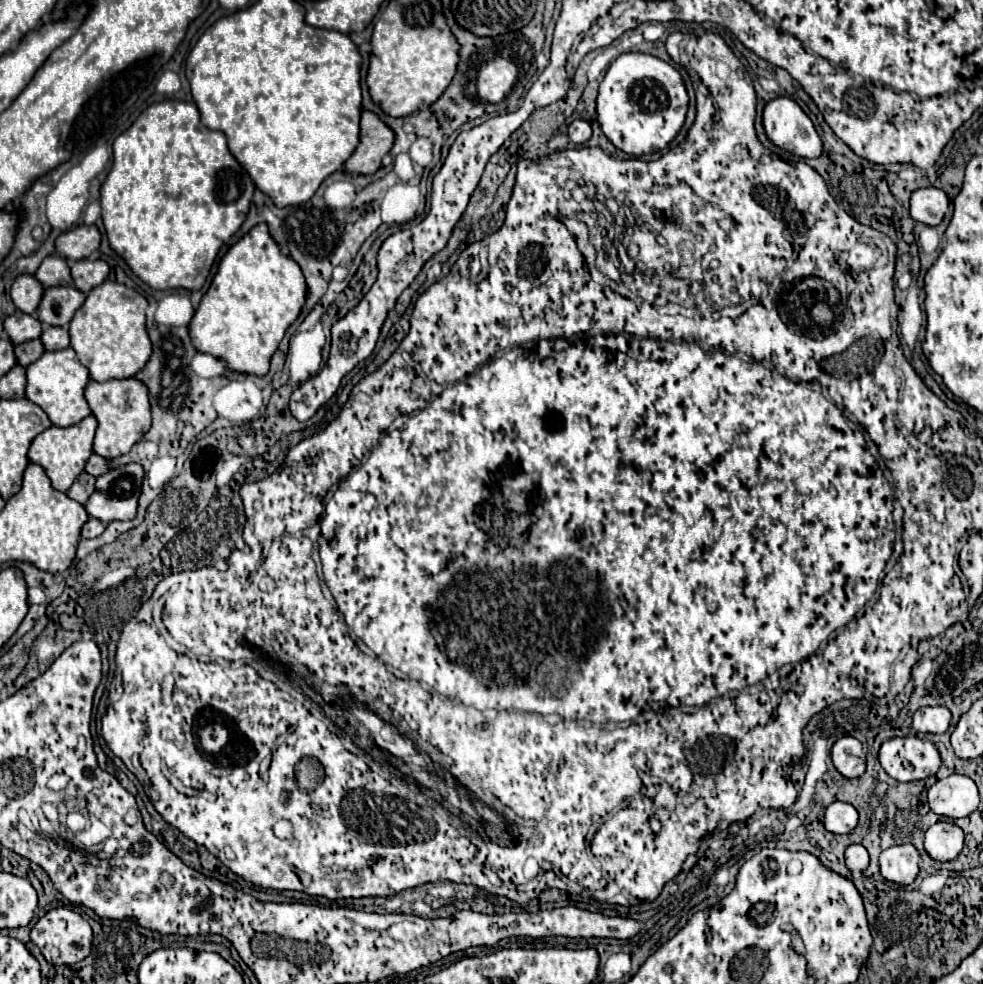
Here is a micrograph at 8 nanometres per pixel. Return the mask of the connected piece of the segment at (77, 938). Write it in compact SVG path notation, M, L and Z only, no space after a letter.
M58 906L50 912L46 912L36 926L32 928L32 942L40 948L44 958L50 964L74 964L84 960L92 950L92 928L90 924L74 910Z

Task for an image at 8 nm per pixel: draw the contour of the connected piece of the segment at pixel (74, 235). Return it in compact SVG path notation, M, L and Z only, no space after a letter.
M80 224L74 230L68 230L58 236L56 252L68 260L88 258L94 250L100 248L102 234L94 224Z

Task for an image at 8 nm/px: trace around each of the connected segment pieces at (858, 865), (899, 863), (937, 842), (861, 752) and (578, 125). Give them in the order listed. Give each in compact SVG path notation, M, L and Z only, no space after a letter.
M850 844L846 848L846 866L852 872L864 872L868 868L868 852L860 844Z
M912 844L892 846L880 854L880 872L886 880L908 886L918 876L918 850Z
M936 822L926 830L924 848L932 860L950 862L964 848L964 832L954 822Z
M852 736L838 738L832 746L832 762L846 778L860 778L866 772L866 750L860 740Z
M574 120L568 126L568 138L574 144L586 144L590 140L590 136L592 136L592 128L586 120Z

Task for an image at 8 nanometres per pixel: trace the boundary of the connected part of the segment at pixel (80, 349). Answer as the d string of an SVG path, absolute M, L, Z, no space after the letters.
M112 280L88 292L86 302L68 324L68 332L78 360L88 366L92 380L106 382L112 378L132 378L144 368L152 356L152 342L146 330L146 308L148 300L142 294Z

